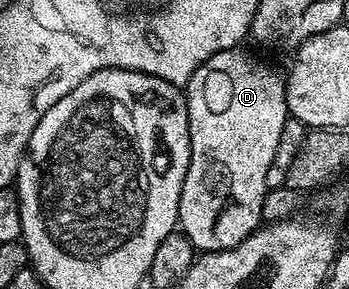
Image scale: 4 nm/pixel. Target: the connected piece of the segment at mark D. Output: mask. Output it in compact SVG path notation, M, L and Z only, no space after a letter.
M236 47L213 53L201 67L188 78L185 86L187 117L189 119L189 171L181 187L178 228L191 241L199 253L216 253L235 249L259 228L263 221L261 207L267 194L269 163L277 152L281 130L289 116L287 112L286 80L267 64Z

